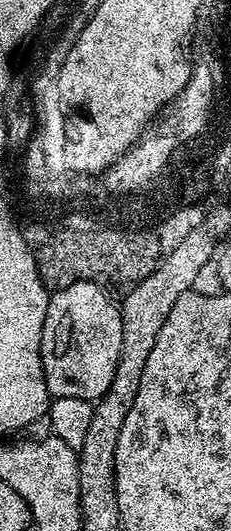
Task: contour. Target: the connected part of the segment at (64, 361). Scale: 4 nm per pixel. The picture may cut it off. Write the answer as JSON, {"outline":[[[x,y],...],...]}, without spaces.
{"outline":[[[75,282],[49,297],[40,355],[44,383],[52,398],[74,396],[95,403],[110,388],[122,352],[121,307],[111,300],[109,291],[94,282]]]}

